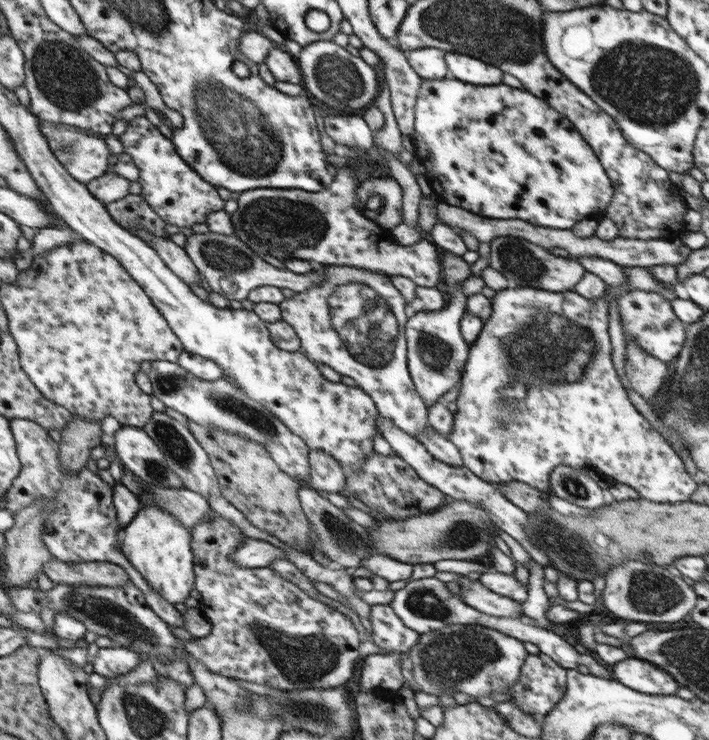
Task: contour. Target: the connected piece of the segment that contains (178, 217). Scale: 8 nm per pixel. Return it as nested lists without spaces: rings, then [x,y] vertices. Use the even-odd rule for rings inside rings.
[[[138,116],[130,123],[126,131],[119,136],[123,152],[129,154],[139,170],[141,195],[150,208],[167,224],[182,228],[204,224],[207,214],[223,210],[224,200],[218,195],[217,187],[206,182],[176,152],[174,143],[164,137],[158,127],[151,124],[145,116]]]

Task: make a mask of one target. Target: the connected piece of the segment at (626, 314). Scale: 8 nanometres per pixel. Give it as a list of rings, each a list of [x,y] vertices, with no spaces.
[[[632,290],[622,293],[617,303],[622,328],[644,352],[664,363],[679,355],[685,343],[686,324],[674,314],[670,300],[657,292]]]

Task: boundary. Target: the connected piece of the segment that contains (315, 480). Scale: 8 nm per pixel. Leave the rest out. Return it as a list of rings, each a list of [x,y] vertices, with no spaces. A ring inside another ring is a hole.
[[[309,449],[310,479],[308,485],[315,491],[339,493],[346,489],[346,478],[342,466],[332,456],[326,456],[322,450]]]

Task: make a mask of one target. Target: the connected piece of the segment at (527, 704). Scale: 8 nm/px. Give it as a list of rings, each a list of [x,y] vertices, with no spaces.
[[[529,654],[522,665],[520,676],[509,688],[508,694],[512,696],[509,700],[522,712],[528,712],[538,717],[544,718],[546,714],[557,705],[557,702],[567,691],[567,669],[562,668],[554,662],[547,654]]]

